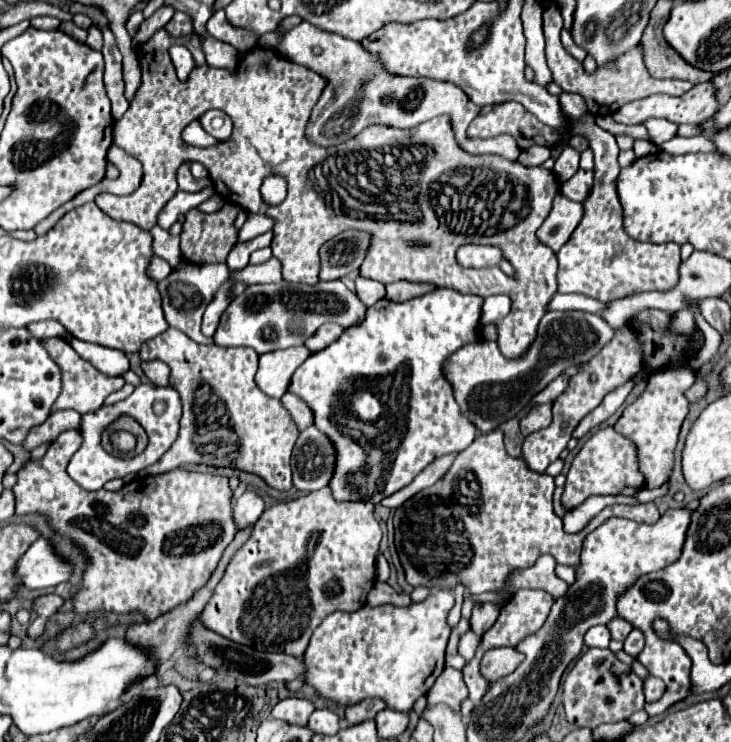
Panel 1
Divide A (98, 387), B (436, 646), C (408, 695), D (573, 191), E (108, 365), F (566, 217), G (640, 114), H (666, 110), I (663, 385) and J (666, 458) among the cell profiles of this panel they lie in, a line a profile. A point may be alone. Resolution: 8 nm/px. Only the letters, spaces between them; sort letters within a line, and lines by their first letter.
A
B C
D
E
F
G H
I J

